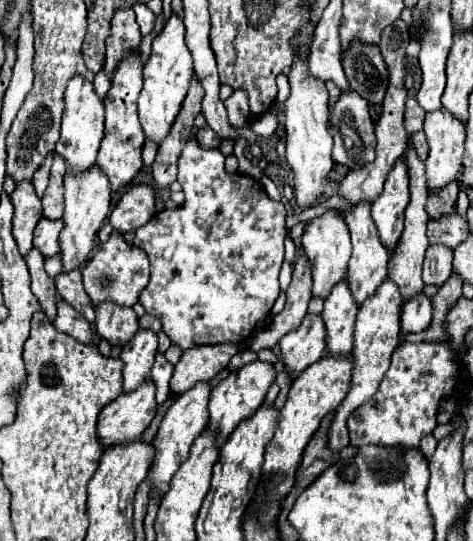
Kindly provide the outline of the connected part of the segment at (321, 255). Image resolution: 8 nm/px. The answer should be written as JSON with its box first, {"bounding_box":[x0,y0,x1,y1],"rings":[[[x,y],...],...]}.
{"bounding_box":[301,209,351,299],"rings":[[[331,209],[325,215],[313,219],[311,225],[305,227],[305,233],[301,237],[301,247],[303,247],[303,253],[309,259],[309,265],[311,265],[311,275],[313,275],[311,295],[325,299],[331,293],[333,285],[343,281],[345,275],[347,275],[347,263],[349,263],[349,257],[351,257],[349,229],[347,229],[345,221],[337,215],[337,211]]]}

